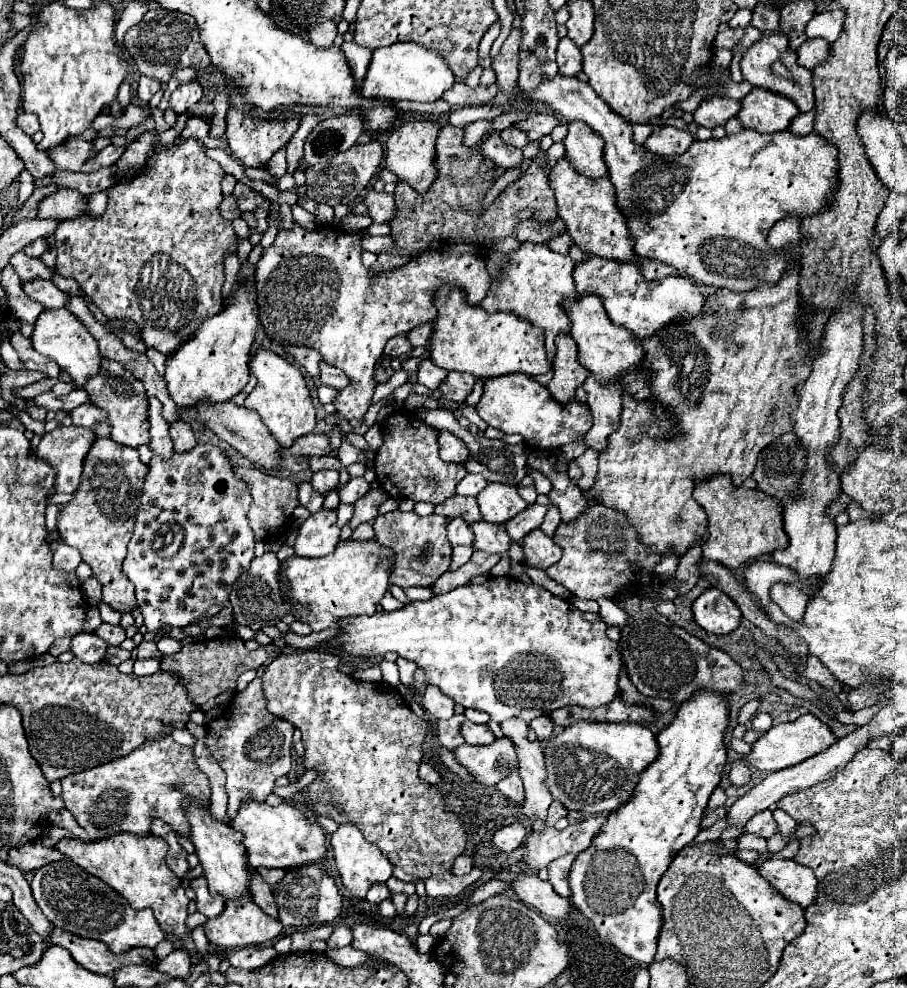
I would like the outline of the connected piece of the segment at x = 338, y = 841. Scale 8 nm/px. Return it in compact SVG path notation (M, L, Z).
M350 822L340 824L340 828L332 834L330 842L334 848L334 858L336 858L336 866L338 866L342 884L352 892L354 898L362 900L372 884L384 884L392 876L392 864L388 862L388 858L378 850L378 846L364 840L364 836L360 834L360 830L354 824L350 824Z

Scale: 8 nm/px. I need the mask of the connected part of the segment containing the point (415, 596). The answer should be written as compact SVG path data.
M418 586L418 588L406 588L404 592L406 592L406 596L408 596L410 602L416 602L416 600L428 600L428 598L434 596L432 588L420 588L420 586Z

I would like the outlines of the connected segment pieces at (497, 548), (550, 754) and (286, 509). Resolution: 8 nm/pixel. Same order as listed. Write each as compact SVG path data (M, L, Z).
M480 520L480 524L470 524L476 540L474 548L484 550L488 554L506 554L510 548L510 538L502 532L502 524L486 524Z
M572 724L546 742L548 788L568 810L610 814L632 798L640 772L658 756L656 736L642 724Z
M236 466L234 474L242 482L248 484L248 490L252 494L252 504L250 504L250 510L246 516L248 516L248 522L250 522L250 528L252 528L256 540L274 538L280 532L280 528L284 526L284 522L292 516L294 508L298 506L298 484L292 480L270 476L270 474L258 470L258 468L252 468L252 466Z

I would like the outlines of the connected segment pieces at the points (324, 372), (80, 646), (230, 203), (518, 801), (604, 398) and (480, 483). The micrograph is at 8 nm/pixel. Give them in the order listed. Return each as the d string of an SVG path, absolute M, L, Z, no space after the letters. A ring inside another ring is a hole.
M320 360L320 380L322 380L324 384L336 388L336 390L340 390L340 388L344 388L346 384L350 384L348 378L346 378L346 374L344 374L340 368L334 368L334 366L326 364L324 360Z
M76 634L72 636L72 644L70 644L72 652L76 658L80 658L86 664L94 664L94 662L102 662L108 644L102 644L102 640L98 640L98 636L94 634Z
M224 196L224 200L222 200L222 204L220 204L220 214L222 214L222 218L224 220L236 220L236 218L240 218L240 214L242 214L242 210L238 208L238 204L236 204L236 198L234 196Z
M518 772L510 774L508 780L502 780L502 782L496 786L496 790L498 790L502 796L506 796L508 800L512 800L516 806L522 806L522 802L524 802L524 786L522 786L522 778L518 776Z
M592 376L586 378L584 388L588 392L588 406L594 418L594 424L590 432L584 436L586 448L594 452L604 452L608 444L608 436L618 430L620 424L620 412L622 412L622 400L620 400L620 388L618 384L598 384Z
M468 474L464 476L464 480L458 482L458 488L456 492L458 494L466 494L466 496L478 496L484 488L486 488L486 478L484 476L478 476L478 474Z

